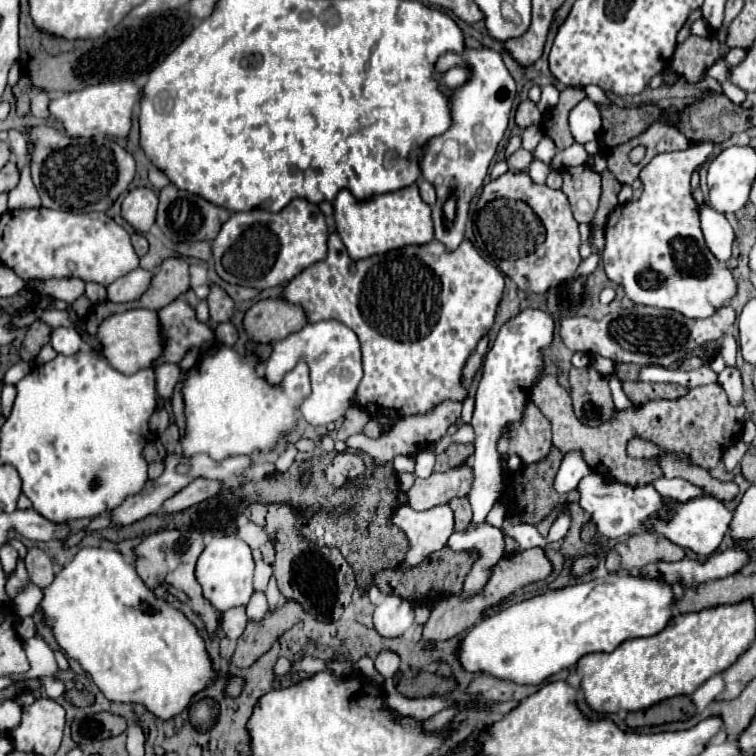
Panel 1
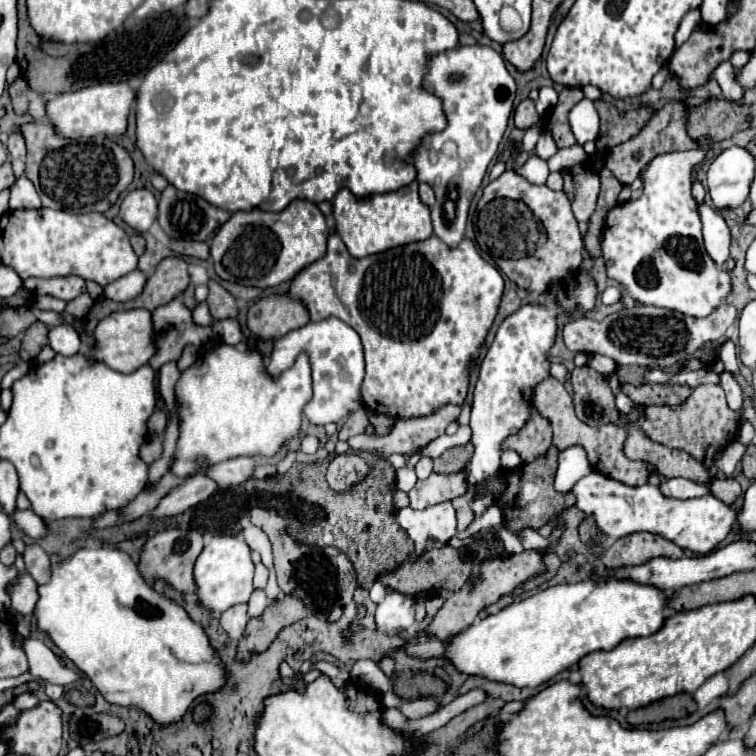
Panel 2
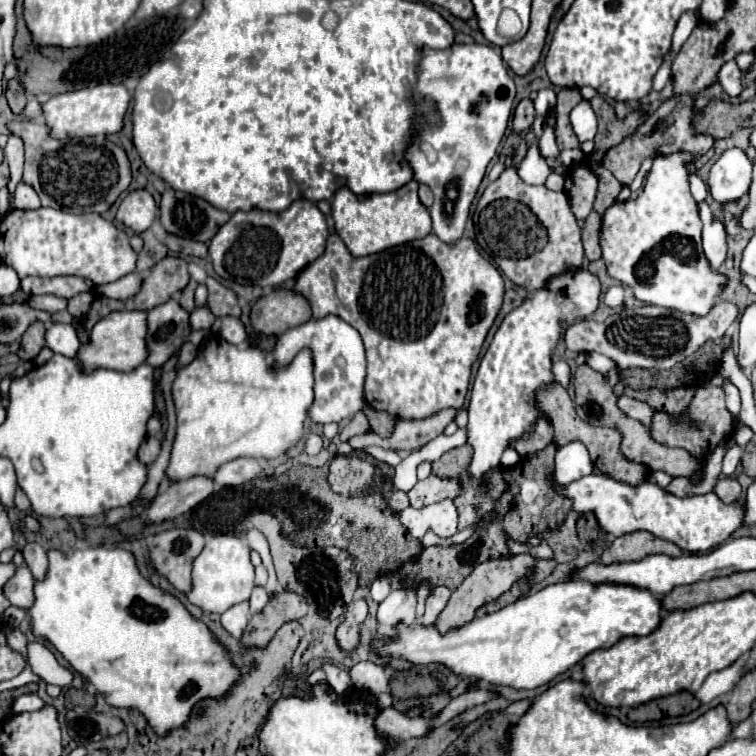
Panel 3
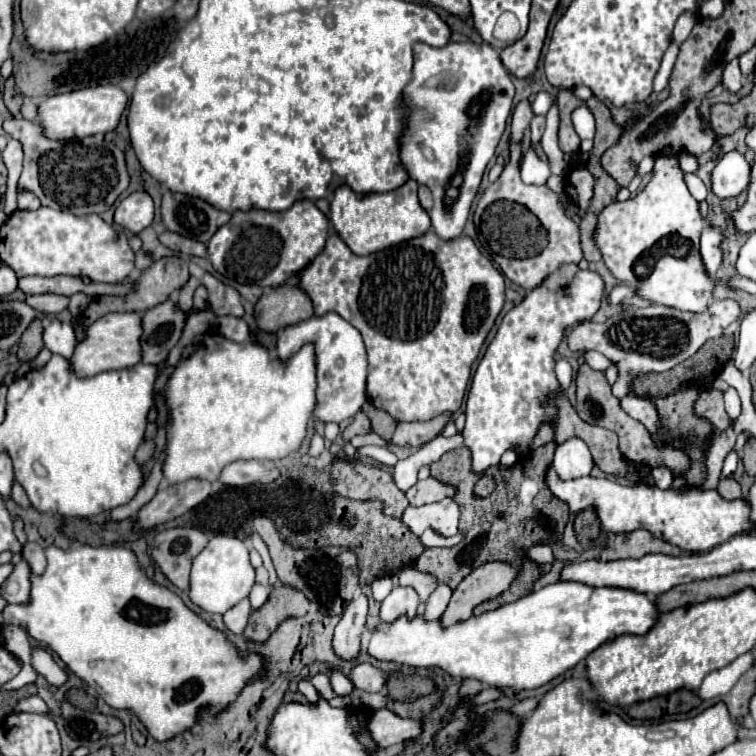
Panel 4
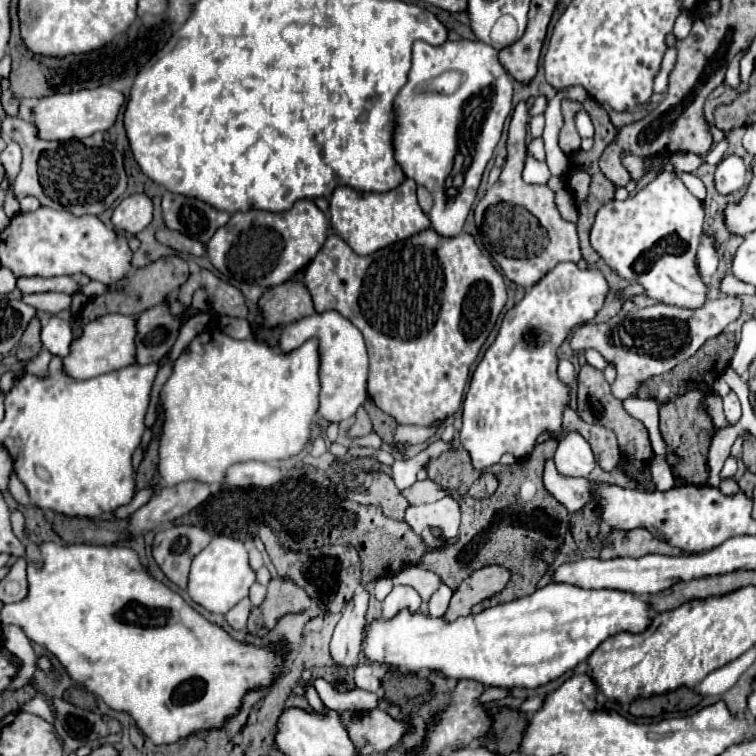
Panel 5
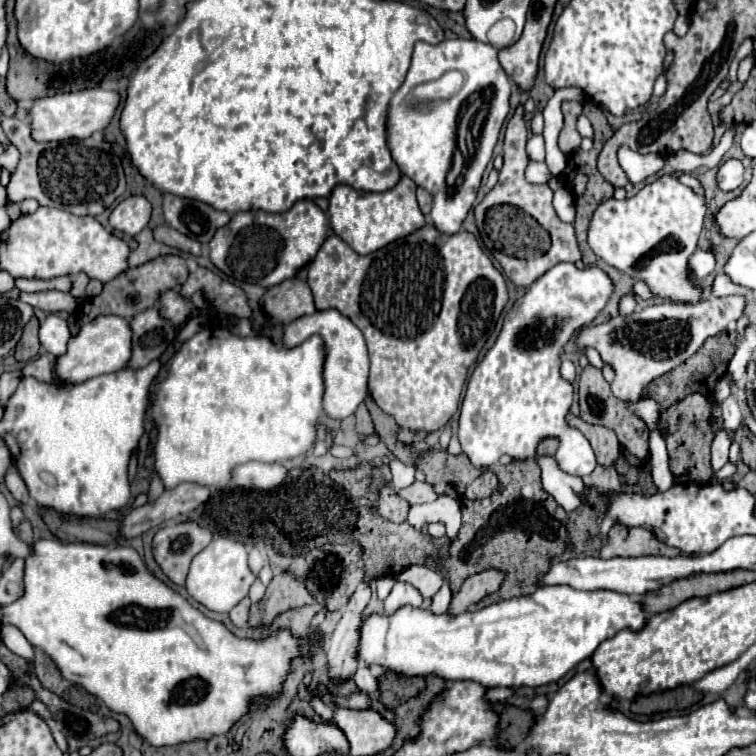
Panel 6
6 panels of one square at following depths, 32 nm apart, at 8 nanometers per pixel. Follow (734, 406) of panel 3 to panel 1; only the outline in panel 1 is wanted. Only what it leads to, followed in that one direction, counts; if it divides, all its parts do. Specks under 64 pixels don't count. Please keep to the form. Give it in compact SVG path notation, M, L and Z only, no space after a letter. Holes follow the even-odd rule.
M724 368L724 370L718 374L718 382L720 382L720 386L726 390L730 404L732 404L732 406L740 406L740 404L742 404L742 394L744 394L740 370L738 370L738 368Z

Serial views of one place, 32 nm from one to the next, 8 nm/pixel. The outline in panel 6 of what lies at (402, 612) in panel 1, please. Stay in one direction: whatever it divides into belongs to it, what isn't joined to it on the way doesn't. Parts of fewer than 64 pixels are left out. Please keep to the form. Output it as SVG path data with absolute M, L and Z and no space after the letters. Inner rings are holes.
M396 582L390 596L384 600L386 614L392 614L394 610L398 610L400 606L406 606L406 604L420 606L422 604L422 594L408 582Z

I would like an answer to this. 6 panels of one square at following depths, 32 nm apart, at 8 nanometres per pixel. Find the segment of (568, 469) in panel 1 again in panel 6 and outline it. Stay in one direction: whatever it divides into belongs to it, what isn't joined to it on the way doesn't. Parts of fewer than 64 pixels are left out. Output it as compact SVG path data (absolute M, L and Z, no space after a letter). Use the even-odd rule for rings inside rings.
M558 264L550 268L546 274L542 274L528 288L528 292L514 302L514 306L508 310L504 318L504 326L496 344L488 350L484 360L472 372L460 406L458 440L462 452L470 458L470 462L476 468L492 466L504 454L509 454L516 461L531 459L536 455L538 444L548 436L556 436L560 440L556 460L564 472L574 476L586 476L596 468L596 456L592 452L590 442L578 428L572 428L566 422L566 416L572 406L574 388L568 380L560 376L560 352L578 330L594 322L594 318L606 306L612 292L614 282L604 270L596 266L586 266L584 270L578 270L574 264Z

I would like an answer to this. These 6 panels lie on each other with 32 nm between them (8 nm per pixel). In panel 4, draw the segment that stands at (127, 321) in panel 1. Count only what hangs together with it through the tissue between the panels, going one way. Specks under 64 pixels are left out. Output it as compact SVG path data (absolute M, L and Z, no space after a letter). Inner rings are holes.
M108 314L100 320L92 322L86 328L84 340L80 340L74 348L74 354L68 358L68 364L76 376L96 376L108 370L124 370L140 362L140 336L142 336L142 316L132 314Z

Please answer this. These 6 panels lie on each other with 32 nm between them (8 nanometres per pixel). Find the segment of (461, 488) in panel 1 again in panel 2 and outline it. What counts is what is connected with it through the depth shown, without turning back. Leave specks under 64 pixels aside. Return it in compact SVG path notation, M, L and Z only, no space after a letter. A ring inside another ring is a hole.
M430 474L426 480L418 480L416 486L408 492L410 506L416 510L428 508L432 504L440 504L444 500L452 500L462 496L468 488L468 474Z

